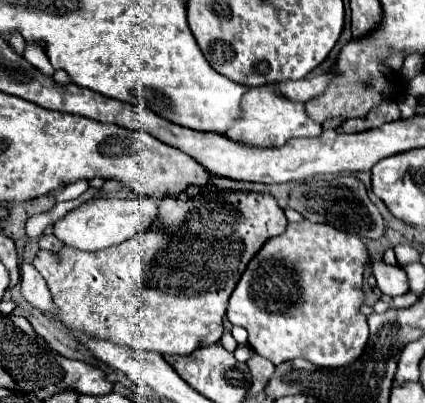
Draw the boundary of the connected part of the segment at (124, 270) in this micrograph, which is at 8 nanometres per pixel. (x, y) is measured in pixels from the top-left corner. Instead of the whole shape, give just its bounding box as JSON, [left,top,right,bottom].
[34,185,288,357]

